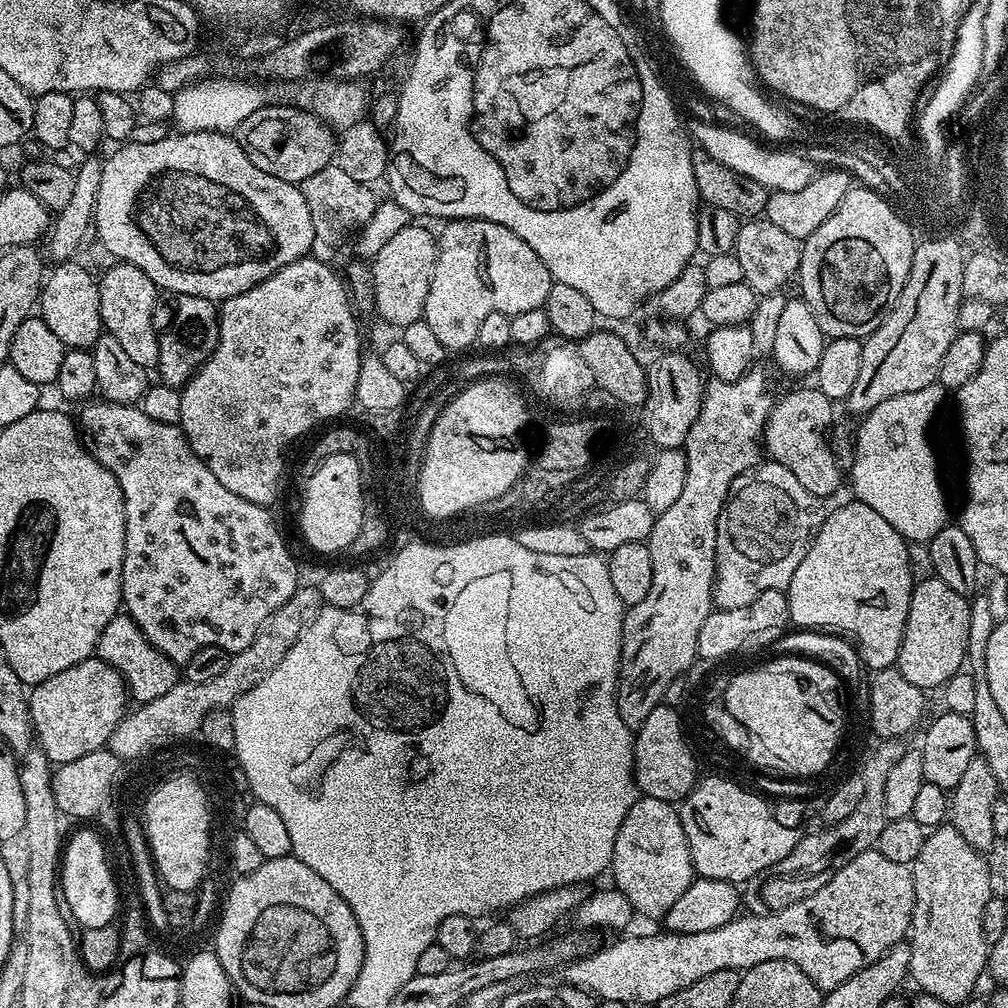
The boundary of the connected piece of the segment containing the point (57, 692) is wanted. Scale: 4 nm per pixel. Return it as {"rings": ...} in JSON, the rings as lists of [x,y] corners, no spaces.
{"rings":[[[99,658],[78,662],[70,666],[70,670],[62,670],[54,674],[54,678],[46,678],[46,682],[35,685],[28,692],[28,709],[35,743],[53,766],[74,762],[74,758],[82,758],[82,754],[90,754],[107,745],[110,734],[114,734],[116,724],[126,715],[129,704],[128,687],[124,685],[124,679],[118,674],[118,670],[114,670]]]}

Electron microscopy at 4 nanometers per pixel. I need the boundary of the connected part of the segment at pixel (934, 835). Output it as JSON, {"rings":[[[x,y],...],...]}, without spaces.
{"rings":[[[951,826],[927,833],[918,858],[912,861],[914,910],[906,943],[910,950],[908,976],[919,991],[933,995],[949,1006],[963,1005],[973,995],[976,979],[988,967],[989,942],[982,930],[986,902],[994,894],[989,861],[958,830]]]}

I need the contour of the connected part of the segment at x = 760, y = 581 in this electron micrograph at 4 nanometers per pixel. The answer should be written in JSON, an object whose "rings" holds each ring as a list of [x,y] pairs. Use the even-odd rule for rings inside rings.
{"rings":[[[761,462],[737,478],[728,492],[716,527],[716,585],[712,591],[715,607],[734,610],[738,606],[750,606],[750,602],[754,602],[758,594],[766,594],[766,590],[787,589],[790,578],[794,578],[794,570],[798,570],[798,562],[806,558],[808,545],[822,526],[826,515],[824,504],[821,497],[810,494],[810,490],[781,464]]]}

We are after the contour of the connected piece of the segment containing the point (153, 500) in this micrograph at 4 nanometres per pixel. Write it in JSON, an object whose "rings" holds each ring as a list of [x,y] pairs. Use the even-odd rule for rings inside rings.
{"rings":[[[103,398],[93,399],[81,408],[78,428],[84,447],[114,474],[124,495],[126,538],[120,583],[123,611],[148,641],[177,666],[183,666],[202,646],[222,646],[230,654],[246,650],[262,622],[298,587],[296,560],[275,518],[268,513],[271,511],[226,490],[196,457],[177,425],[150,418],[136,404],[113,404]]]}

